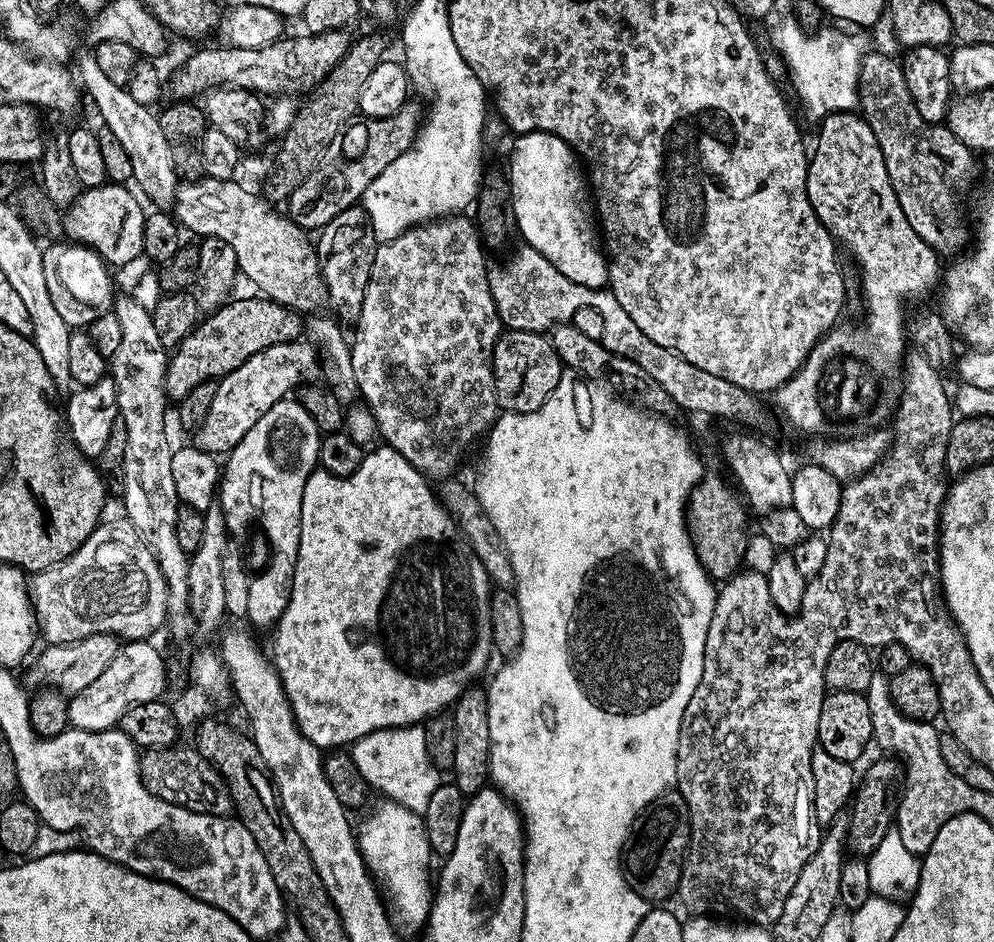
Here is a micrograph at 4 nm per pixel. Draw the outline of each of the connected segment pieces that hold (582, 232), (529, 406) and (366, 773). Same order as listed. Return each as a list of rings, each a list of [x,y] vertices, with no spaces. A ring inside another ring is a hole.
[[[525,132],[517,135],[515,139],[512,161],[509,162],[508,168],[506,167],[506,175],[508,185],[512,188],[512,209],[516,215],[519,239],[544,255],[561,274],[573,278],[607,277],[608,260],[602,247],[598,220],[594,215],[594,200],[590,195],[585,169],[576,153],[565,140],[549,132]]]
[[[505,331],[492,351],[492,379],[496,400],[505,412],[533,412],[541,408],[558,386],[562,363],[547,335]]]
[[[409,724],[407,728],[383,728],[366,734],[351,745],[350,755],[369,789],[376,791],[377,788],[381,797],[390,800],[423,802],[442,783],[441,769],[430,762],[430,754],[426,754],[426,734],[420,724]]]

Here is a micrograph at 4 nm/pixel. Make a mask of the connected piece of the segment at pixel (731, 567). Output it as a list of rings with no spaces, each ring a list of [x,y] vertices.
[[[705,471],[694,490],[688,495],[686,509],[688,533],[694,550],[698,554],[701,566],[716,582],[727,582],[741,571],[750,539],[749,513],[746,511],[745,501],[738,495],[737,489],[729,484],[718,473]]]

